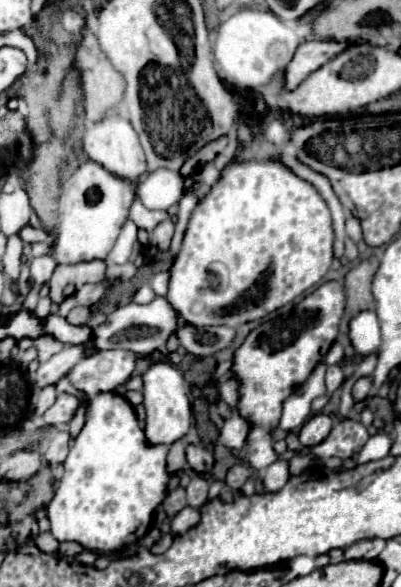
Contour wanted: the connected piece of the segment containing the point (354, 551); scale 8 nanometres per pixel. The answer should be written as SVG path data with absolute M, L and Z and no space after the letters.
M361 540L361 542L345 548L345 550L343 550L343 558L345 558L345 560L359 560L359 558L363 558L371 548L373 548L373 542L371 542L371 540Z

